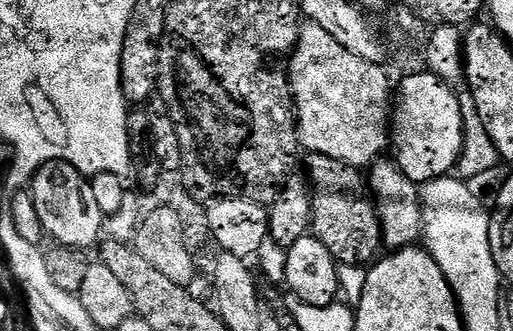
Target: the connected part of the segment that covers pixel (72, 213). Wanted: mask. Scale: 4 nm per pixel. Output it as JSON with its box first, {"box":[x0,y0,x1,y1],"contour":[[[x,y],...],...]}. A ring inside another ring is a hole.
{"box":[30,159,104,250],"contour":[[[48,159],[32,179],[30,192],[33,203],[36,205],[36,212],[38,212],[38,217],[47,236],[53,236],[54,241],[61,246],[75,247],[80,250],[88,249],[90,245],[95,243],[100,235],[104,216],[94,198],[90,181],[76,167],[64,161]]]}

